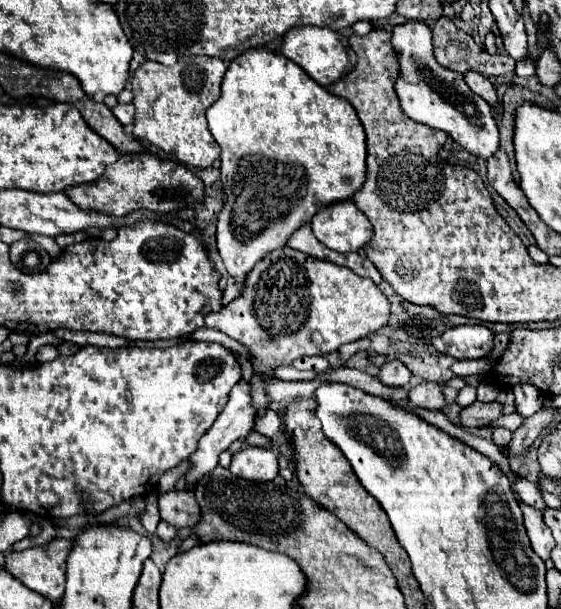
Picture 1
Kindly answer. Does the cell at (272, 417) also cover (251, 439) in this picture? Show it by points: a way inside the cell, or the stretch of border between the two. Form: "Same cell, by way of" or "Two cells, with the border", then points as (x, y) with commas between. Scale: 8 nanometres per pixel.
Two cells, with the border (254, 428), (256, 431), (258, 431), (258, 433), (261, 433), (262, 435), (272, 440)

